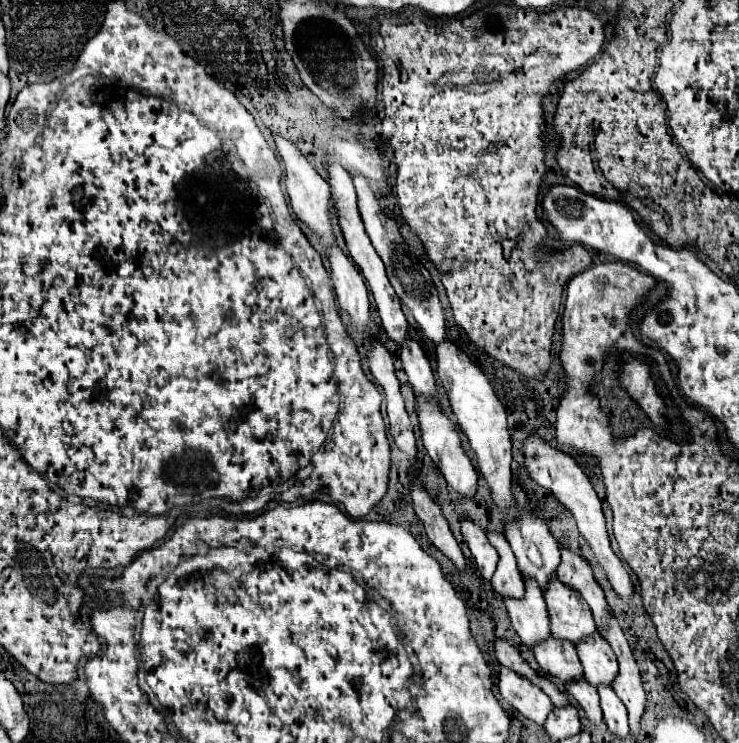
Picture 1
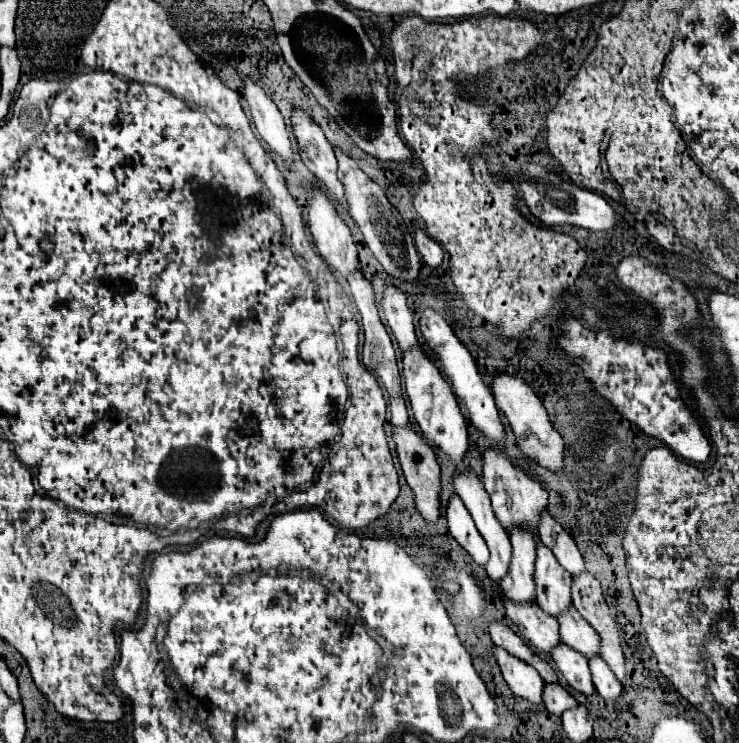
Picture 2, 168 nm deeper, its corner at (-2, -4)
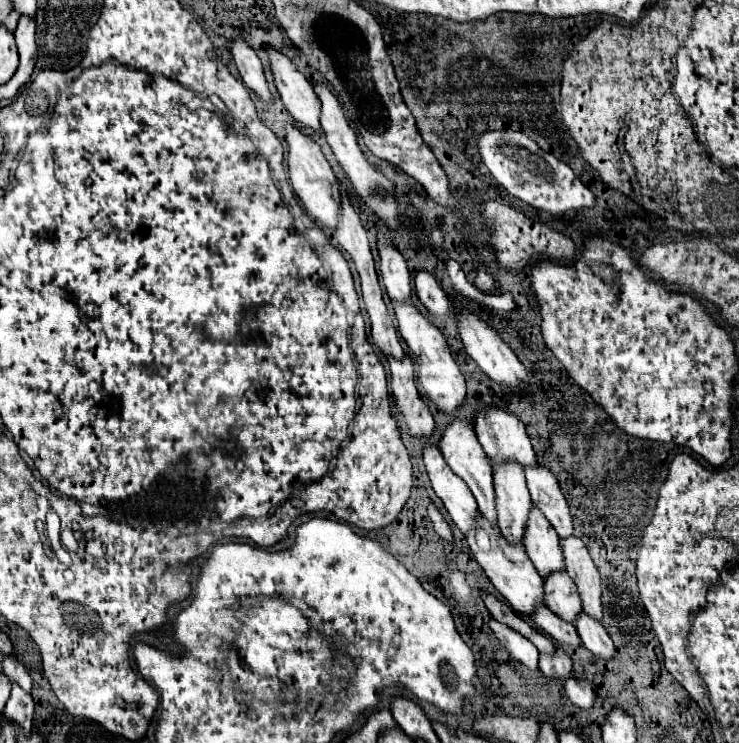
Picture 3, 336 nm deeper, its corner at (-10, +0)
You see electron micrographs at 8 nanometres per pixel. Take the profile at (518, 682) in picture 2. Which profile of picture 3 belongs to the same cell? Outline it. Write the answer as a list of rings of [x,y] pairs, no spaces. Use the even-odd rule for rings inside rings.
[[[495,619],[489,621],[489,627],[515,661],[523,663],[531,671],[539,669],[539,651],[535,649],[535,645],[531,645],[531,641],[527,641],[513,629],[507,629],[507,625],[499,625]]]

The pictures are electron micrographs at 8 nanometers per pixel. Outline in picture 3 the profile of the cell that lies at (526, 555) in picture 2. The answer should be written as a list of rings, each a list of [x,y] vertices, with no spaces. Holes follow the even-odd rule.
[[[507,465],[493,475],[499,513],[499,529],[511,545],[523,545],[527,519],[533,507],[531,493],[525,485],[525,473],[519,465]]]

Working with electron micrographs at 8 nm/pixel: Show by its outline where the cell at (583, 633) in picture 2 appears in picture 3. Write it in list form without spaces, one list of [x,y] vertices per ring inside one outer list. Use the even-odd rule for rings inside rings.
[[[559,573],[559,577],[551,577],[545,581],[547,591],[547,607],[567,623],[577,623],[579,615],[583,613],[581,597],[573,579],[567,573]]]

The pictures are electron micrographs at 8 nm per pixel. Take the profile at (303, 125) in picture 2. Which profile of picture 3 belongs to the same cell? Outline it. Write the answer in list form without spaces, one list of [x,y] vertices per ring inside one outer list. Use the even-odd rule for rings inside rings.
[[[267,47],[267,53],[275,75],[275,87],[285,109],[301,127],[311,129],[317,135],[325,135],[321,129],[321,105],[319,97],[313,91],[313,85],[295,69],[291,59],[271,47]]]

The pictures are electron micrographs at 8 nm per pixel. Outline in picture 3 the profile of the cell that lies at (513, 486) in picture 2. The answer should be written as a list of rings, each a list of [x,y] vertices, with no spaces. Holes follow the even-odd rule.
[[[489,409],[475,419],[475,433],[493,469],[509,461],[515,461],[521,467],[537,467],[525,425],[515,415],[501,409]]]

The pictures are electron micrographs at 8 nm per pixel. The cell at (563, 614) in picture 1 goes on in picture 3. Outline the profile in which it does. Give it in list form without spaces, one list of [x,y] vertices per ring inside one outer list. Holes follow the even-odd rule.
[[[539,509],[531,511],[531,525],[527,527],[527,555],[543,579],[553,573],[565,571],[559,535],[551,527],[551,523],[545,521],[543,513],[539,515]]]

